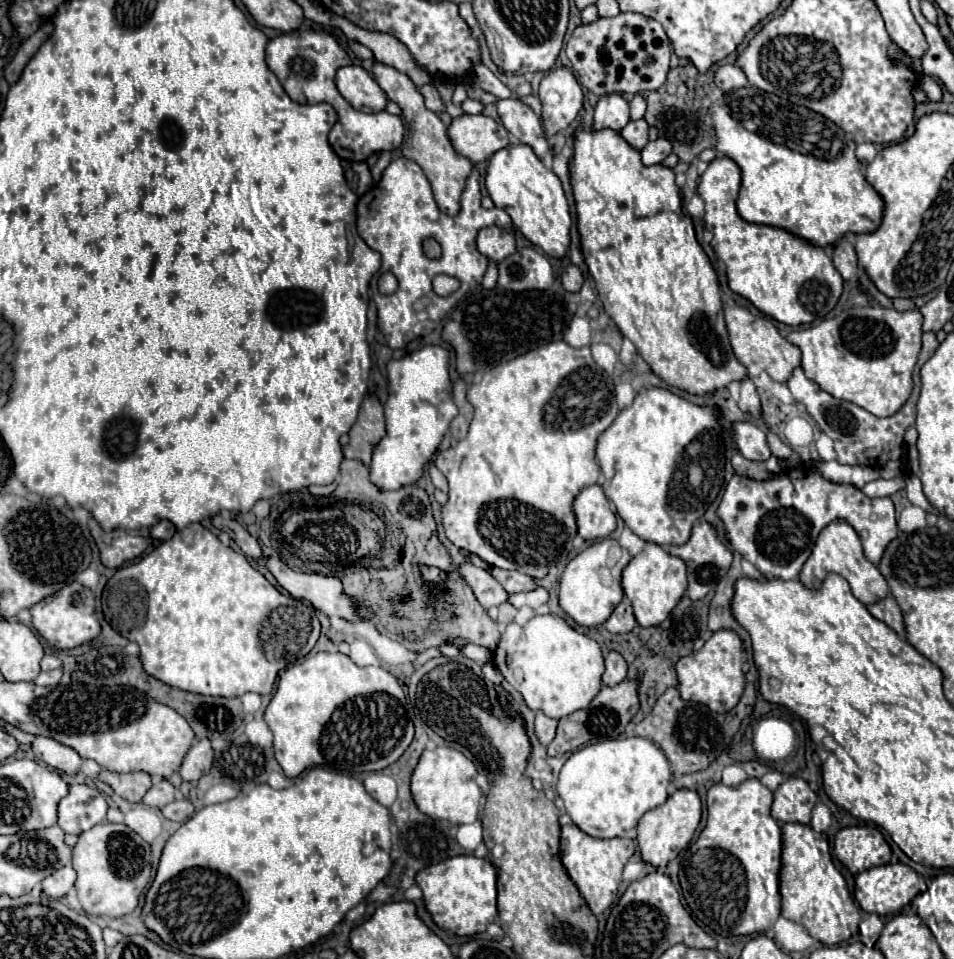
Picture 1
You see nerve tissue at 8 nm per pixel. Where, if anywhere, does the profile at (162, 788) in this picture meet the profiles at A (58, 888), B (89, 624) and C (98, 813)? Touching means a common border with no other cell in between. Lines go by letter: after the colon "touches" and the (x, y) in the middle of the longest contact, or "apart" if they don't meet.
A: apart
B: apart
C: apart

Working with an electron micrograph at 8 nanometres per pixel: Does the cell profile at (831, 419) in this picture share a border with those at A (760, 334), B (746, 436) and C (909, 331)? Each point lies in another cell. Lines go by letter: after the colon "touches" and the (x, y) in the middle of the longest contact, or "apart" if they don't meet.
A: touches (791, 373)
B: apart
C: touches (861, 406)

